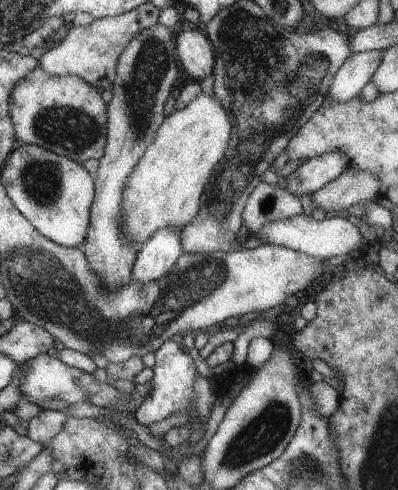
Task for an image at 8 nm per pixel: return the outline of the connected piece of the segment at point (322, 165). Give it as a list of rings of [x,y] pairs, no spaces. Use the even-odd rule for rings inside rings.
[[[337,150],[309,158],[286,177],[287,186],[284,190],[297,197],[304,194],[311,196],[343,171],[347,171],[349,163],[347,154]]]

